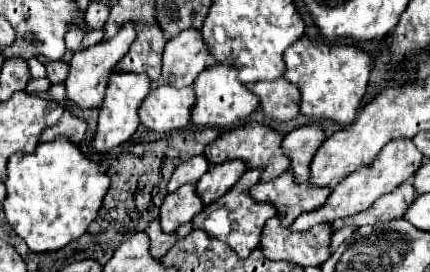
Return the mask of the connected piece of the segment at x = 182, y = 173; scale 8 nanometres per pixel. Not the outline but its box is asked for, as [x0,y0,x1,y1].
[167,155,209,193]

